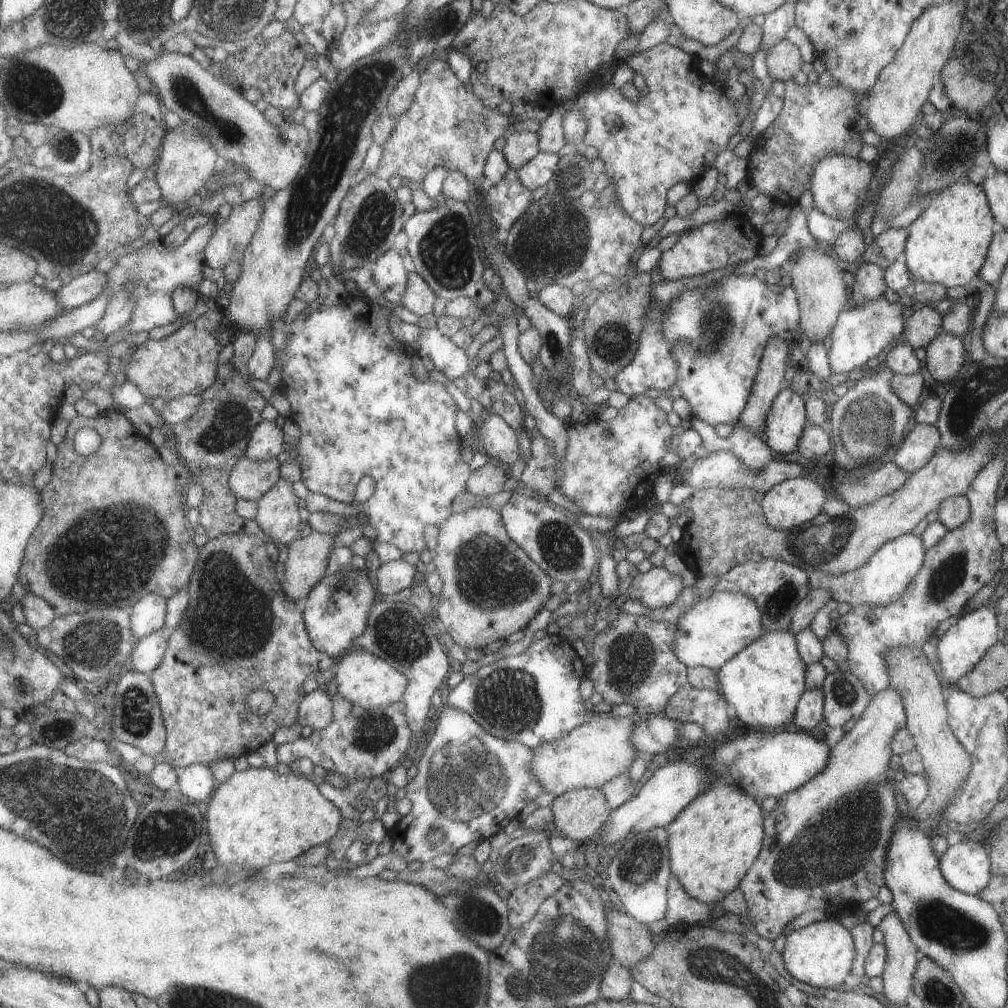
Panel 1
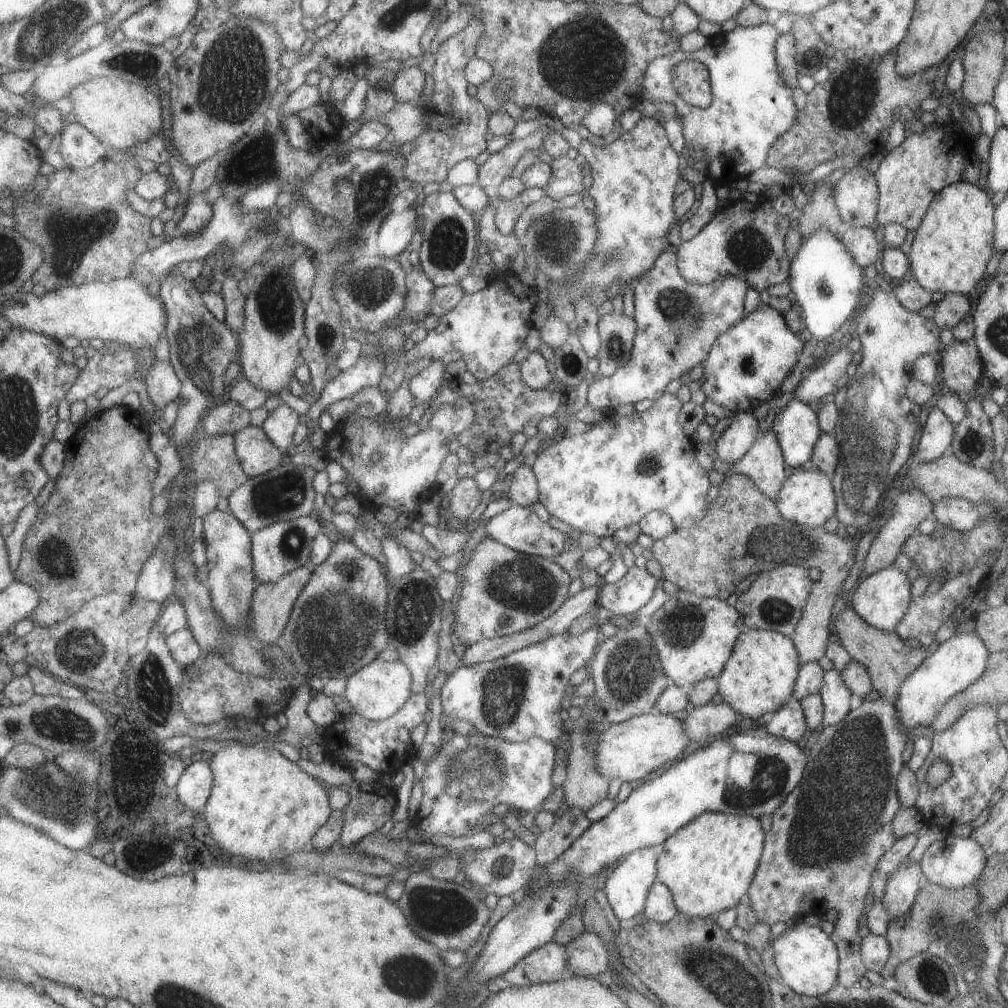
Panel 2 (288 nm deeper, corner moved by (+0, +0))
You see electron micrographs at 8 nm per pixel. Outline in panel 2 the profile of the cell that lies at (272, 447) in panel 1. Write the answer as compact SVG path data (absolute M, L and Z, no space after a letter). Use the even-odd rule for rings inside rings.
M279 404L279 408L269 414L269 418L265 420L265 424L261 428L273 440L275 446L279 446L283 452L289 454L289 452L293 452L293 434L301 422L299 418L301 416L293 408Z

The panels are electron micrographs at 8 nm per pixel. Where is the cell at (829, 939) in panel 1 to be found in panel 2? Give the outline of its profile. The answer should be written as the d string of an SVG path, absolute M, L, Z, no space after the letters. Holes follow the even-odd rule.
M797 922L787 924L787 930L779 938L771 938L773 942L773 960L777 966L777 972L781 976L781 984L791 988L797 996L803 998L817 998L825 994L831 986L837 984L839 974L839 954L837 946L827 936L819 924L813 922L813 926Z

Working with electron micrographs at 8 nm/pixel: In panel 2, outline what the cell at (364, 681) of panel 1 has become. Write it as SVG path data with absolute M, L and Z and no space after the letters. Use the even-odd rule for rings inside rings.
M381 658L373 660L369 666L361 668L357 674L349 678L349 686L345 690L345 700L351 704L355 714L361 714L373 722L393 718L411 698L411 670L403 662L385 662Z

